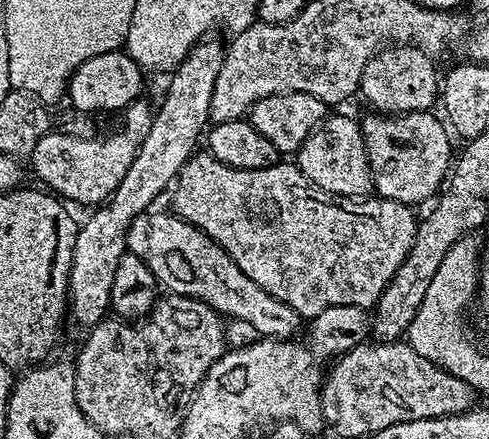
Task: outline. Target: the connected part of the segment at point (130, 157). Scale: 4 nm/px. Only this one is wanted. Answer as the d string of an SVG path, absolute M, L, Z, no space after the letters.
M138 101L129 107L126 107L121 119L117 123L114 131L109 131L106 135L68 135L65 131L50 130L49 134L35 145L35 149L30 151L27 156L27 162L33 166L33 171L37 174L37 179L42 188L48 189L52 194L68 201L70 204L82 203L88 209L96 208L104 204L113 194L113 190L127 177L127 169L131 169L131 161L135 161L137 148L147 137L151 129L154 108L148 107L145 101Z

